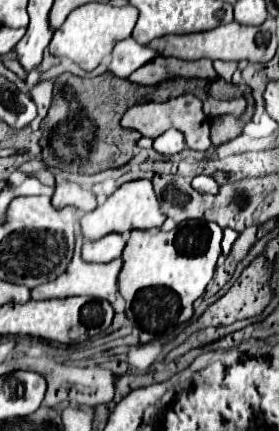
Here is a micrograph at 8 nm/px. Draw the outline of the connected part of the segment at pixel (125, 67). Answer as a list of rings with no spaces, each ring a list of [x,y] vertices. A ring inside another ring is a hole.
[[[133,38],[121,40],[113,50],[113,60],[109,70],[119,78],[129,78],[131,72],[135,72],[139,66],[145,66],[145,62],[151,62],[151,52],[157,52],[145,44],[139,44]]]

